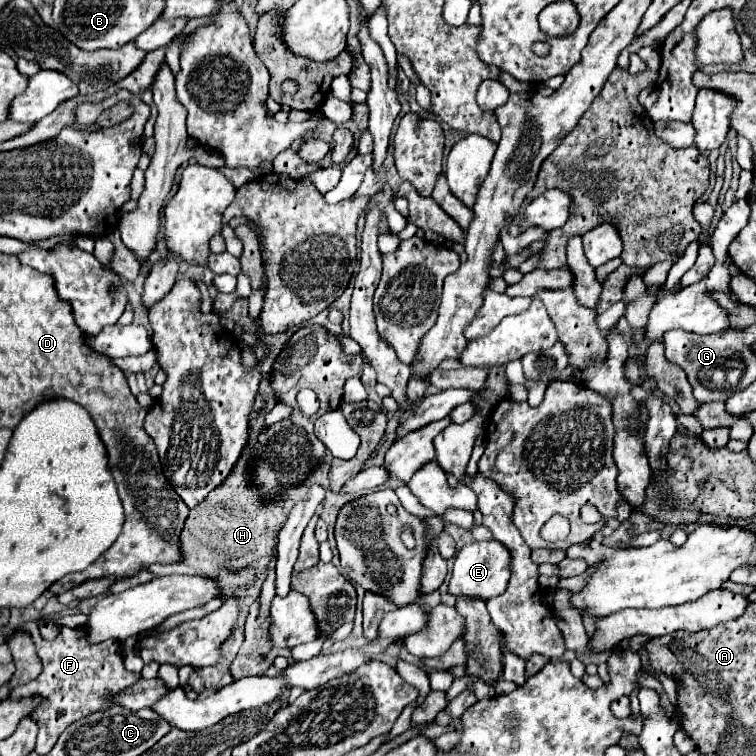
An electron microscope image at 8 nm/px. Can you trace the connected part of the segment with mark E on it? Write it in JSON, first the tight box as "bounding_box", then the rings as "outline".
{"bounding_box":[449,540,511,600],"outline":[[[497,540],[473,542],[457,552],[451,572],[449,592],[453,596],[475,596],[489,600],[491,596],[499,596],[505,592],[509,584],[509,576],[511,576],[511,552],[503,544],[499,544]]]}

